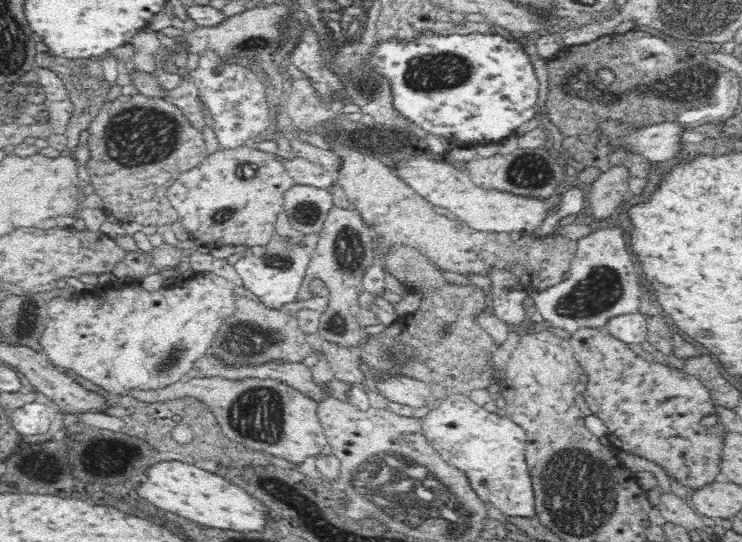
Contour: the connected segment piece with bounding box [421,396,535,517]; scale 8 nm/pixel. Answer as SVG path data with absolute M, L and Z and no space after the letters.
M448 396L436 410L428 411L421 419L421 425L427 441L448 464L467 473L472 488L484 502L494 504L505 516L535 517L530 470L524 458L527 436L520 425L511 422L506 416L486 411L464 396Z

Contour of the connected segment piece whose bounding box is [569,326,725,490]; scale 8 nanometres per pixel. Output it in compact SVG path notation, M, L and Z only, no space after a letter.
M582 326L571 334L569 341L578 364L585 372L587 388L583 396L590 410L607 426L606 437L611 444L656 462L668 476L692 490L721 478L718 460L725 430L722 425L706 429L700 424L703 416L714 413L714 401L702 382L678 369L676 364L662 364L657 358L637 355L625 342L600 327Z

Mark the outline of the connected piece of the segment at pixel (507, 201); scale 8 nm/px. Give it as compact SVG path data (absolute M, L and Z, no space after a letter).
M426 156L410 158L406 164L400 161L398 166L398 170L393 170L399 178L426 198L428 203L448 208L449 212L458 216L457 220L464 220L464 223L482 232L519 232L529 235L536 232L548 216L562 214L562 191L548 198L532 198L503 190L480 188L474 185L468 174L462 174L452 164Z

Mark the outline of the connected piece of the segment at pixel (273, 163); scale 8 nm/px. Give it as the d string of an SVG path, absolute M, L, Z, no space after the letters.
M242 146L226 150L220 158L216 152L200 166L180 174L180 178L170 186L168 198L176 208L177 223L208 248L220 248L226 244L264 246L274 236L278 214L283 212L282 196L294 184L273 154Z

